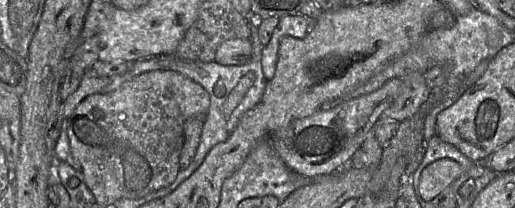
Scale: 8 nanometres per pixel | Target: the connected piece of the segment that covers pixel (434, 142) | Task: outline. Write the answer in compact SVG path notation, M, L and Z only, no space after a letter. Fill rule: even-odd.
M434 134L425 145L425 154L422 163L411 175L411 184L414 192L419 192L418 184L422 171L433 161L441 158L449 158L459 161L464 165L472 165L473 162L454 145L443 141L437 134Z

